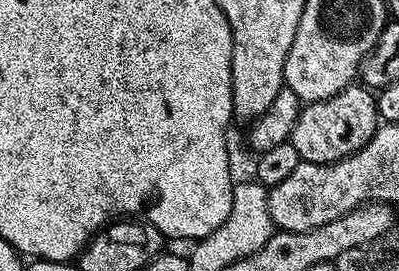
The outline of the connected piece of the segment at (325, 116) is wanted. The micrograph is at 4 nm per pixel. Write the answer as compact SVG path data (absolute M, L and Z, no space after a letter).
M350 85L338 95L300 108L291 132L291 141L304 162L322 165L338 163L369 144L379 126L377 104L374 92L368 86L357 86Z

